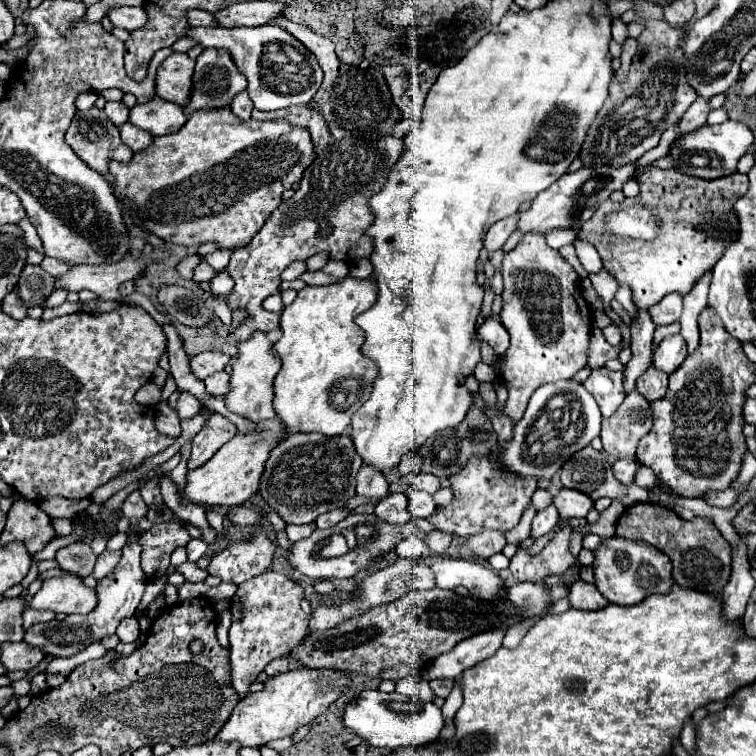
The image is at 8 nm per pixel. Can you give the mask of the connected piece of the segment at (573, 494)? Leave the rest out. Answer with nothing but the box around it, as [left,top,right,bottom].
[553,488,593,520]

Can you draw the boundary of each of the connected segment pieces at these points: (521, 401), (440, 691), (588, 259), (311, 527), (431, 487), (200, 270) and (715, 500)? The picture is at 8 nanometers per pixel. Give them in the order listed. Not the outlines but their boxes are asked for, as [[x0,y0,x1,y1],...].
[[501,232,591,420],[429,680,453,698],[573,240,603,272],[286,522,316,542],[403,474,441,494],[195,260,219,282],[705,488,737,508]]

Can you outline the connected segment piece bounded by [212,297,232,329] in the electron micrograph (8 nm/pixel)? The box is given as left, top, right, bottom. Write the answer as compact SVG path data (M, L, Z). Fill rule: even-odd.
M212 297L212 304L216 316L230 329L232 327L232 311L227 304L222 300L218 300L216 297Z

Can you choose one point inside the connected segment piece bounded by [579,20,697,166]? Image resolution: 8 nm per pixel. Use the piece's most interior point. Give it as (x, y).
(637, 112)

